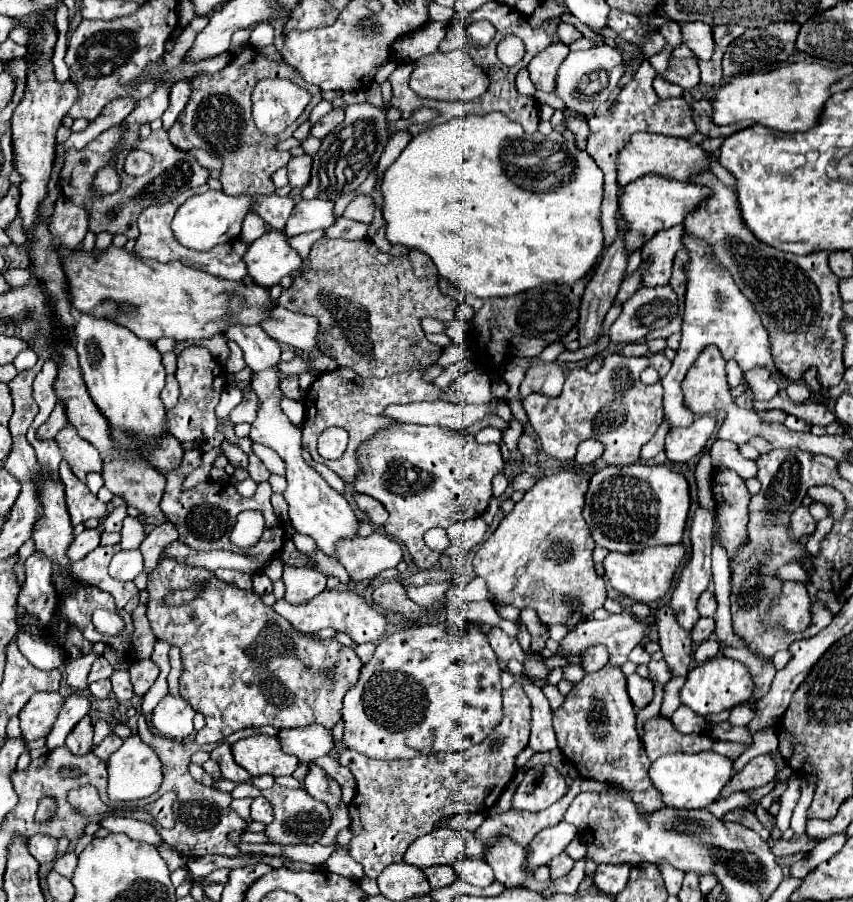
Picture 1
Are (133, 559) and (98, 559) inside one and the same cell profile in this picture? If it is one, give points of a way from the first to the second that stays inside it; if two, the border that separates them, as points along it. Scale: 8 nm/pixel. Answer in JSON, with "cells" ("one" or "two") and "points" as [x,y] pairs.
{"cells":"two","points":[[117,553],[112,558],[112,561],[109,563],[109,573],[112,575],[112,578],[115,578],[116,580],[133,582]]}

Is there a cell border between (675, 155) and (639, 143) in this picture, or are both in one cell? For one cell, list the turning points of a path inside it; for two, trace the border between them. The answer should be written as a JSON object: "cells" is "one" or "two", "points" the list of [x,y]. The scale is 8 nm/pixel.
{"cells":"one","points":[[657,153]]}

